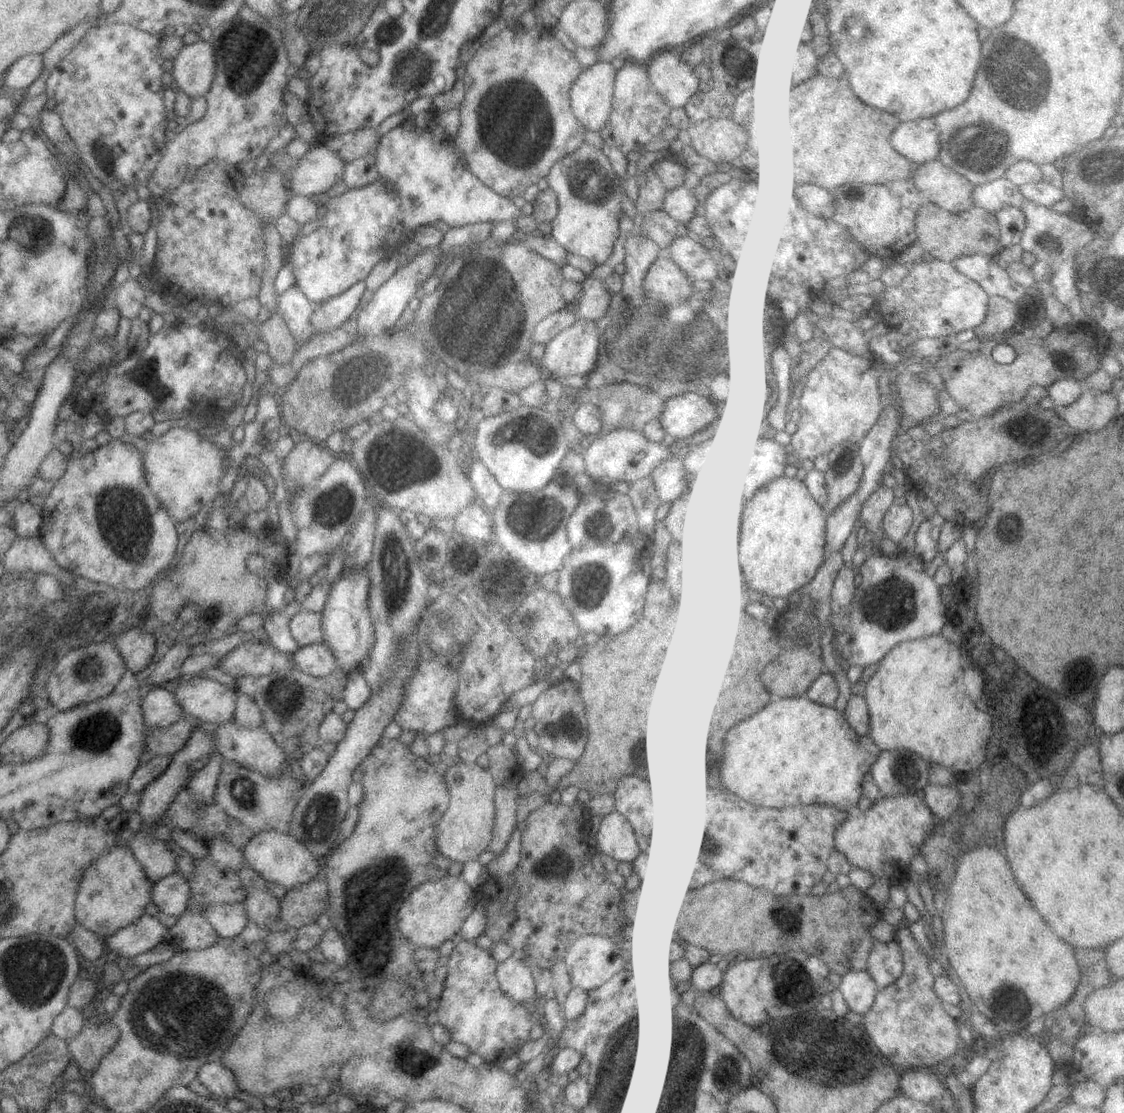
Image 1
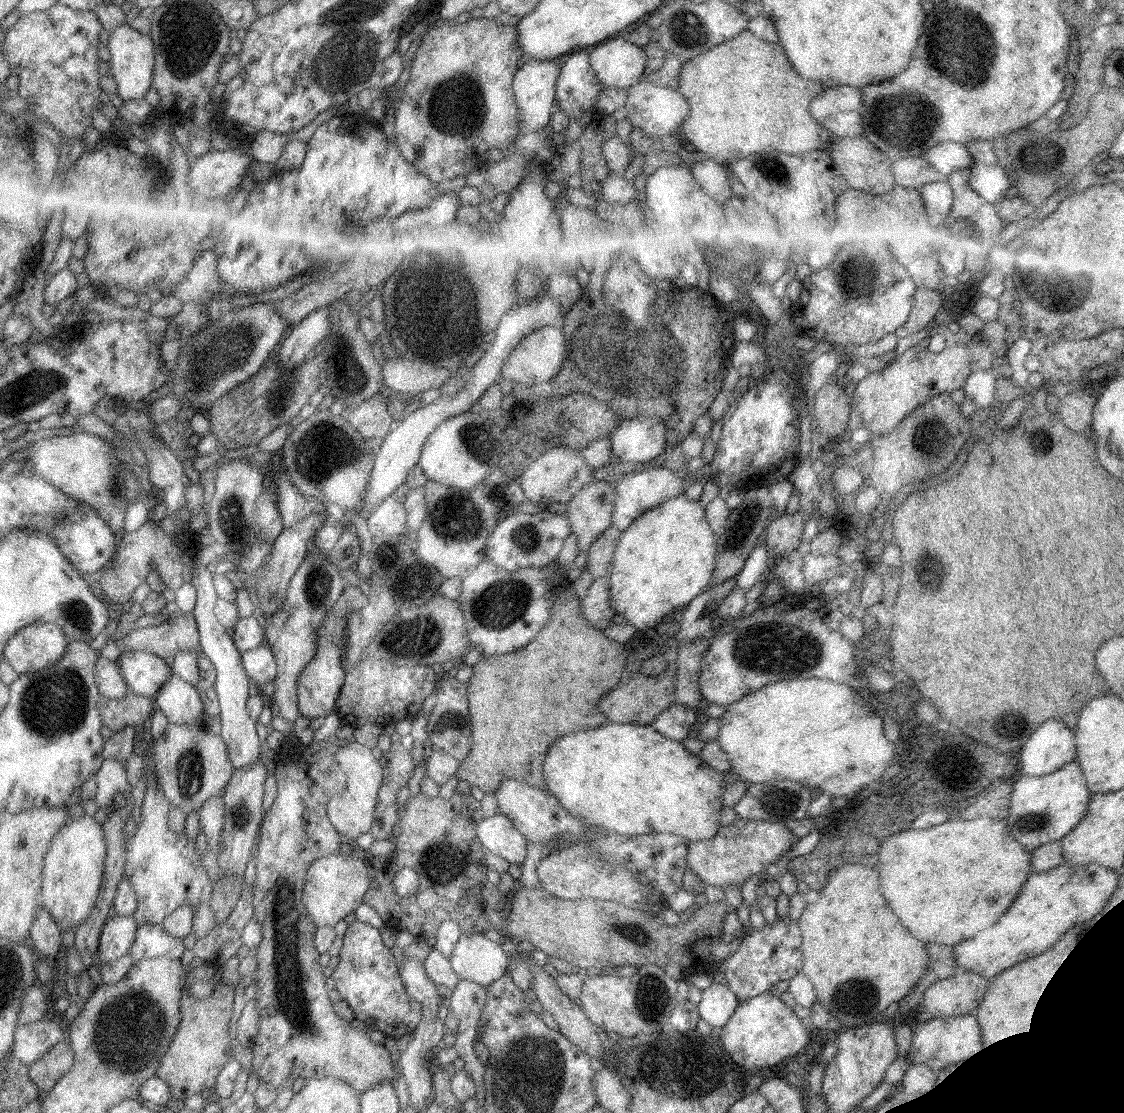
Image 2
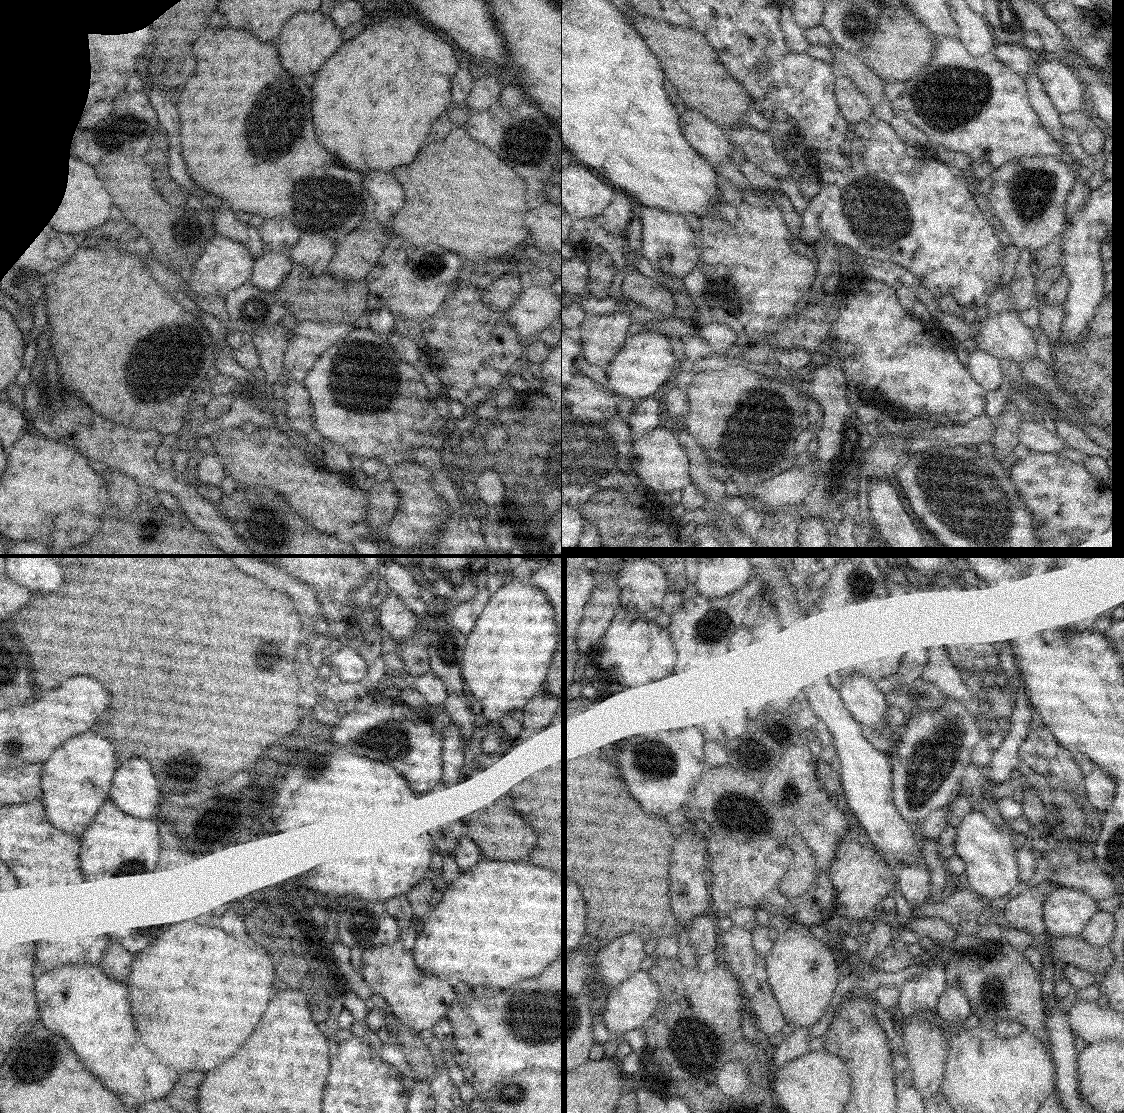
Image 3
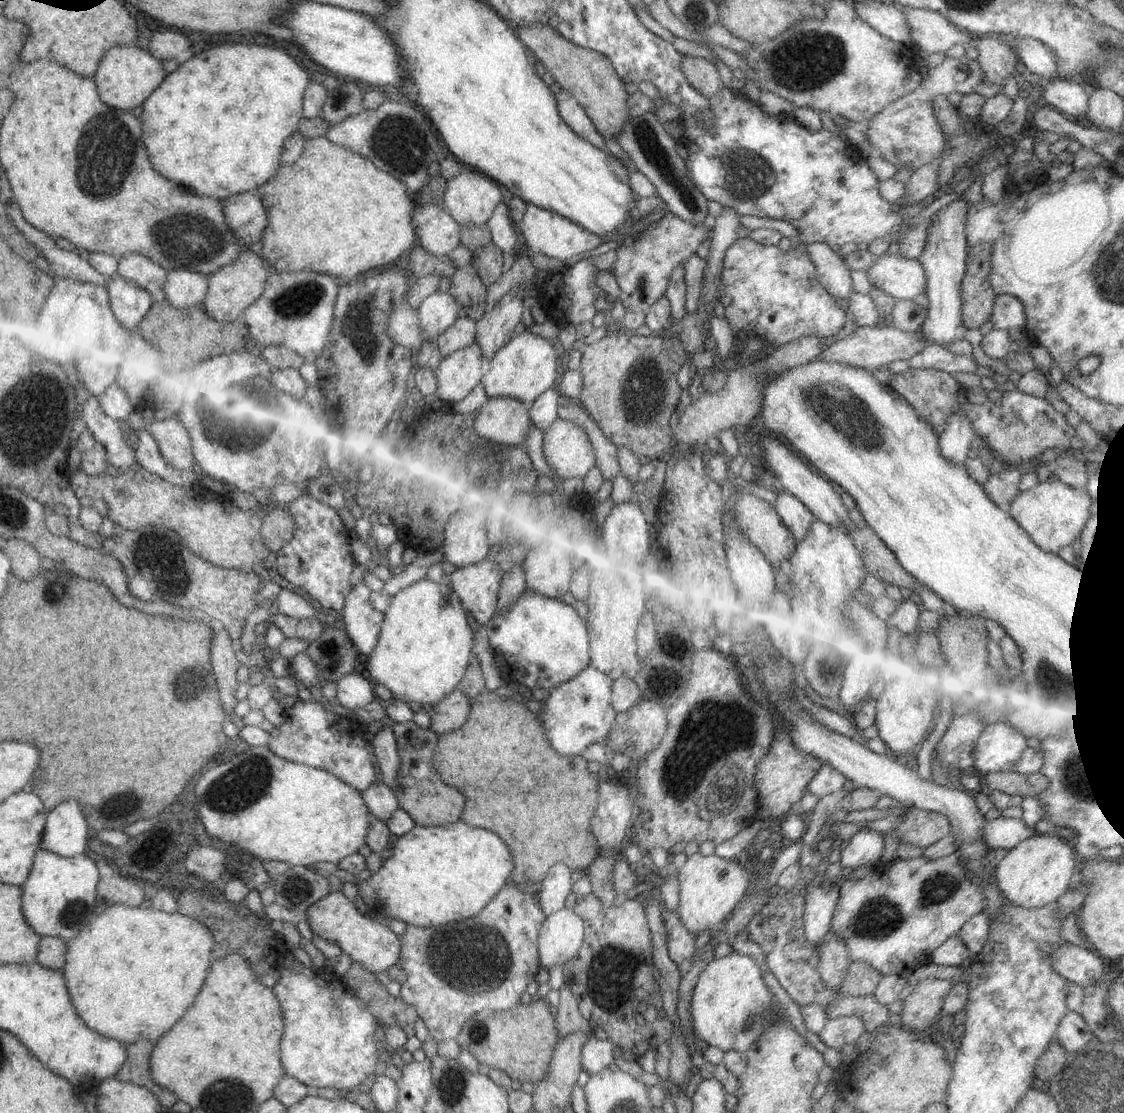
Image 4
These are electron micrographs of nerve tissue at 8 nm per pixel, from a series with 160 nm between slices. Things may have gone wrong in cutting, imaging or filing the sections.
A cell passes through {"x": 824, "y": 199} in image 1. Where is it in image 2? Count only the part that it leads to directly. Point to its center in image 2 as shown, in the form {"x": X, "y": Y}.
{"x": 711, "y": 176}

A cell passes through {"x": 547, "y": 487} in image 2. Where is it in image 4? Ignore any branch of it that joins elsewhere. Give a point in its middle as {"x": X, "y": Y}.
{"x": 547, "y": 571}

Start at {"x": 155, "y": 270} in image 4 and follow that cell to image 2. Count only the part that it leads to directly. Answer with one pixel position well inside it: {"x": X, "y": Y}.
{"x": 948, "y": 158}

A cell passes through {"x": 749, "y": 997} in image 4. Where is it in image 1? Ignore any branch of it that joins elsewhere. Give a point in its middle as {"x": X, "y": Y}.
{"x": 433, "y": 914}

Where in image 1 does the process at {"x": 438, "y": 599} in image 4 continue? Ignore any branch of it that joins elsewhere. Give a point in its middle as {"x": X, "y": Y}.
{"x": 781, "y": 545}

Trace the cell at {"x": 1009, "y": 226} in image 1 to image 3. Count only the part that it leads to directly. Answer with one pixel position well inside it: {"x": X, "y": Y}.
{"x": 269, "y": 269}

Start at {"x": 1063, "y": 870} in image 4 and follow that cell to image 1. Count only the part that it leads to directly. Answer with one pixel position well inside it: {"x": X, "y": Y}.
{"x": 112, "y": 895}

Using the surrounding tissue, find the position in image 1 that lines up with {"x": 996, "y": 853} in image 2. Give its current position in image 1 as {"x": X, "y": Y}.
{"x": 1101, "y": 827}

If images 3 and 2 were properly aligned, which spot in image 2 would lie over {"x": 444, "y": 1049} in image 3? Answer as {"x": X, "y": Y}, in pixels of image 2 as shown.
{"x": 681, "y": 896}

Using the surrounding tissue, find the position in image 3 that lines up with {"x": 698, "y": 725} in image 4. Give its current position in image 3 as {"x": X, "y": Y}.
{"x": 790, "y": 804}

